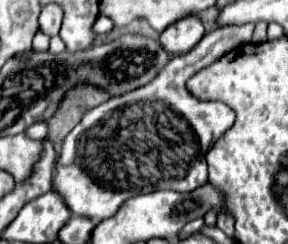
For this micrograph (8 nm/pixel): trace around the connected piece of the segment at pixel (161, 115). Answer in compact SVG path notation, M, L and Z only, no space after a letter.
M254 25L244 27L224 27L216 29L216 33L208 33L202 41L192 47L188 53L170 59L170 63L158 73L154 81L148 85L124 93L120 97L112 97L106 103L94 107L84 115L84 119L68 133L62 145L62 155L56 165L56 175L52 181L52 189L60 191L68 209L74 215L84 215L94 223L100 223L112 217L118 207L130 199L130 195L150 193L156 189L172 189L172 191L194 191L208 183L208 165L206 153L216 143L216 139L234 123L234 111L220 101L200 101L188 89L186 81L198 71L220 59L224 53L232 51L242 43L250 43Z

